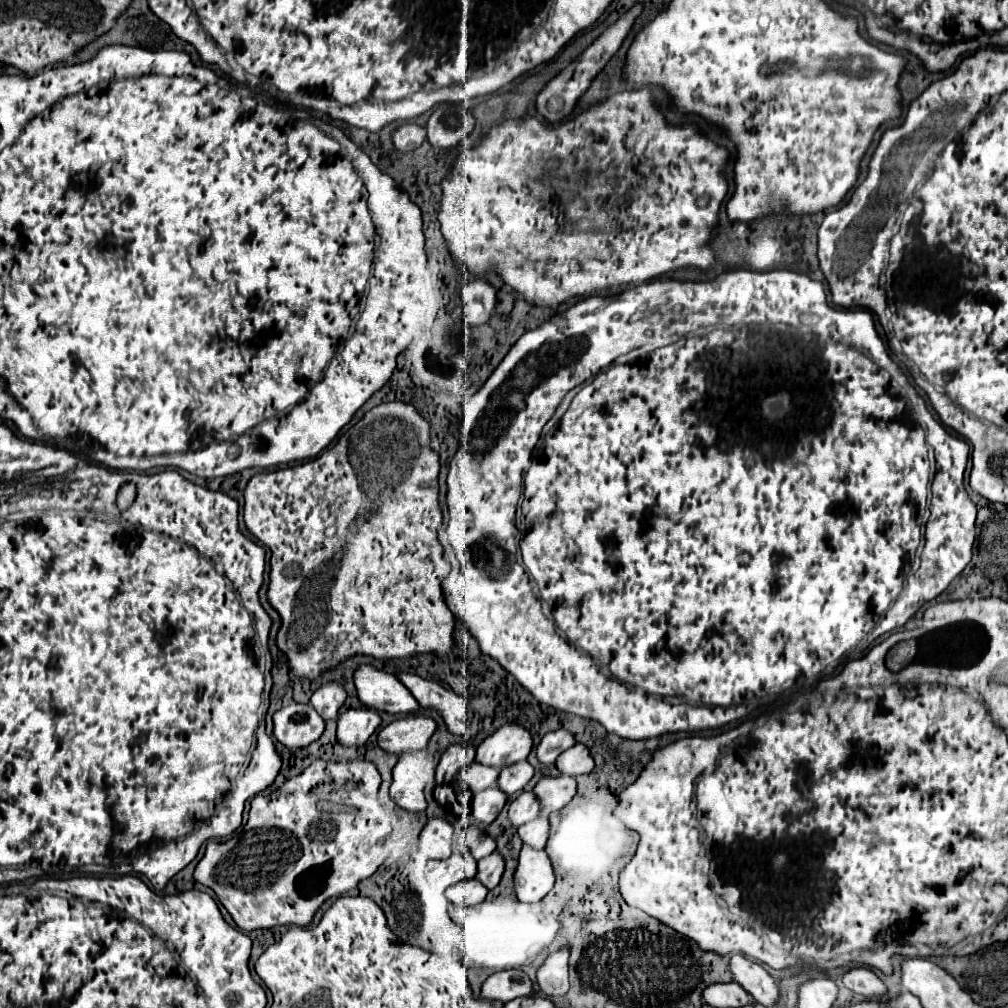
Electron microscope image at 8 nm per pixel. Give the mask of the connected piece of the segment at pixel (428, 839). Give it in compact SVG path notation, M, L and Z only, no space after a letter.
M432 818L420 834L420 850L434 860L444 860L452 854L456 842L454 826L444 818Z

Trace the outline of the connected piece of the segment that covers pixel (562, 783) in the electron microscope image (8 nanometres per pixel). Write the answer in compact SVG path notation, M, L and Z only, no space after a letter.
M564 774L556 778L544 776L534 786L534 792L542 802L542 816L548 816L552 810L560 810L572 800L576 794L576 778Z

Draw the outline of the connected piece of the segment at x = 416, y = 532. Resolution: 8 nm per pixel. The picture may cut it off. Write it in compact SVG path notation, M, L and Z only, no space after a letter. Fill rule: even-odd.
M386 402L372 410L368 410L362 420L358 420L344 436L340 436L340 442L326 450L324 454L306 460L302 464L280 468L272 472L262 472L252 476L250 484L246 486L244 498L244 522L246 528L266 546L270 548L274 562L270 562L270 588L268 588L268 600L276 608L276 612L282 618L282 628L278 632L278 648L288 656L290 674L300 680L312 680L320 672L340 664L344 658L352 654L366 654L374 658L406 658L416 652L436 652L438 656L448 658L448 654L456 648L454 642L454 616L448 610L440 582L450 572L448 562L442 558L442 546L436 538L436 528L442 524L442 512L438 508L438 454L428 448L430 442L430 424L414 410L414 406L404 402ZM328 526L336 526L336 536L330 540L324 530Z

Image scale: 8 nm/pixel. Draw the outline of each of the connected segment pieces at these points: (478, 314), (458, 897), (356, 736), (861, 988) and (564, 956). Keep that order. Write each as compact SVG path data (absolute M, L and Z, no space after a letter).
M468 278L460 290L464 320L468 324L484 324L496 306L496 290L484 278Z
M464 878L446 890L446 898L456 906L476 906L486 898L486 894L488 888L484 888L476 878Z
M348 708L338 716L338 742L342 746L362 746L380 722L380 714L372 708Z
M854 968L850 972L844 974L842 978L844 986L848 986L852 992L856 994L862 994L866 998L874 998L874 996L882 996L886 994L886 986L884 982L868 968Z
M564 946L544 960L544 964L538 968L538 986L546 996L564 996L570 988L568 982L568 956L570 948Z

